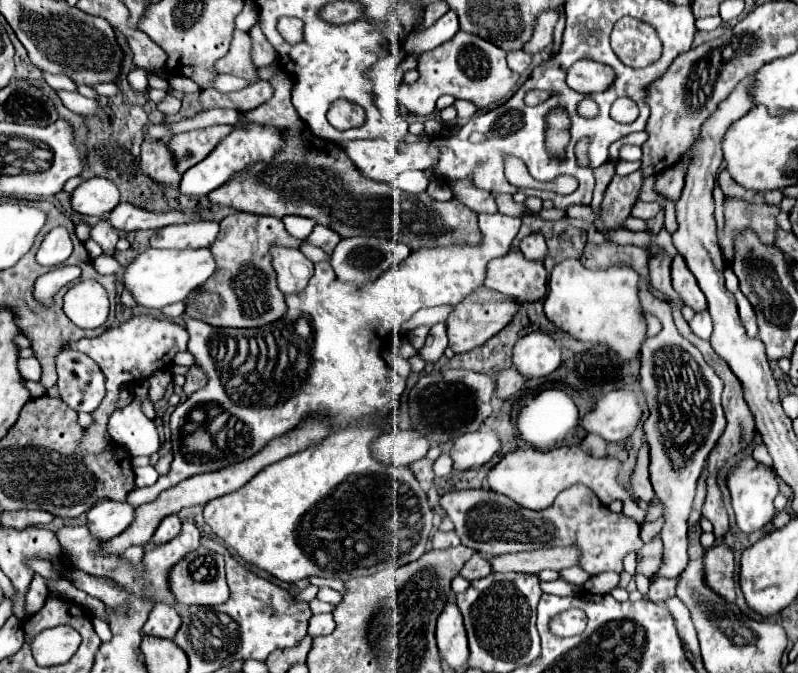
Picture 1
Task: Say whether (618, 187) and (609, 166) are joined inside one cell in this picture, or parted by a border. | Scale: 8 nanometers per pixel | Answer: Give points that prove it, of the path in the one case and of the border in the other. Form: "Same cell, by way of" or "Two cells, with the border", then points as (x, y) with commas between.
Two cells, with the border (599, 216), (600, 205), (603, 201), (605, 190), (607, 189), (609, 182), (611, 182), (611, 178), (613, 178), (613, 176), (615, 175)

